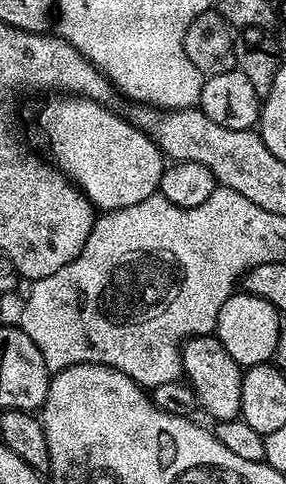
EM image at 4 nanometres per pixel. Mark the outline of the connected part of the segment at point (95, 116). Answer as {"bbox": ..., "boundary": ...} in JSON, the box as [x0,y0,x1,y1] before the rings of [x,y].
{"bbox":[38,95,164,211],"boundary":[[[54,95],[51,96],[51,101],[46,102],[42,111],[38,115],[38,125],[42,128],[42,133],[46,136],[46,141],[50,144],[50,151],[54,155],[52,156],[53,162],[74,182],[75,185],[81,189],[82,193],[94,204],[95,210],[109,211],[112,209],[123,209],[124,207],[132,207],[132,203],[140,203],[144,199],[148,199],[153,193],[158,192],[158,184],[162,178],[162,171],[164,168],[164,154],[159,149],[153,137],[145,128],[133,125],[130,121],[125,121],[118,113],[113,113],[112,110],[106,109],[107,107],[101,101],[94,101],[90,97],[79,97],[77,95]]]}

